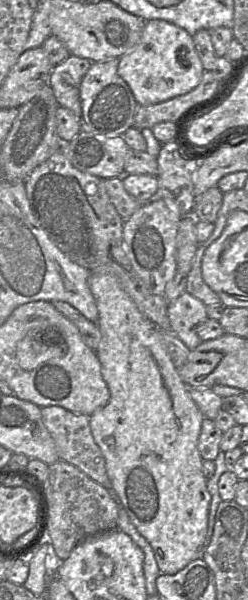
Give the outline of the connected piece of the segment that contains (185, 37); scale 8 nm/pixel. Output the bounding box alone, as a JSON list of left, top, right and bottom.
[118,19,205,106]

